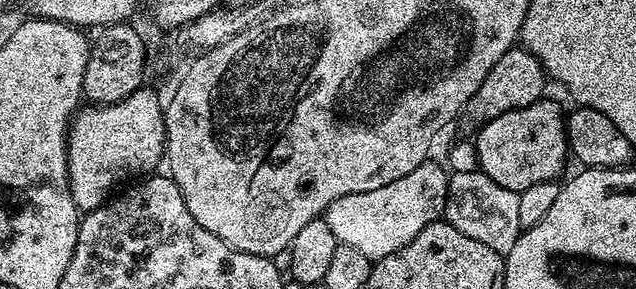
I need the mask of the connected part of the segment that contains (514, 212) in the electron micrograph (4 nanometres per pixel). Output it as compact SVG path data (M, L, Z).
M458 172L448 179L448 195L444 205L443 217L458 232L470 236L470 240L478 240L501 256L507 256L510 248L514 248L514 240L518 240L522 229L518 216L519 193L510 188L502 188L502 184L494 184L490 176L474 172Z

